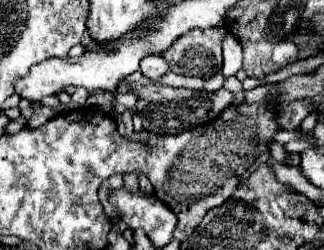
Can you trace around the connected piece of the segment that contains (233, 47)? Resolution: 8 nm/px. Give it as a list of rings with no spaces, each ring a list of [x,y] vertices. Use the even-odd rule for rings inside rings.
[[[234,35],[226,37],[226,43],[222,43],[224,49],[224,69],[222,73],[228,75],[236,75],[238,69],[242,69],[242,47],[238,43],[238,39]]]

